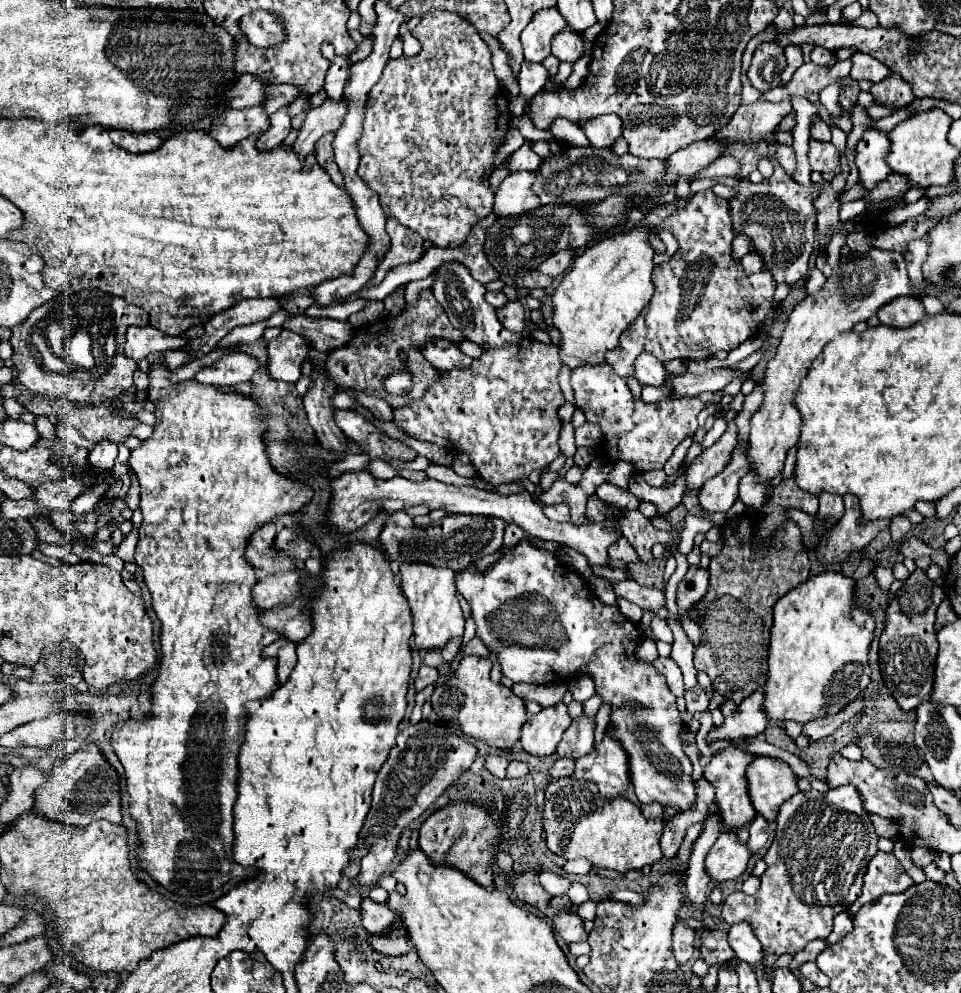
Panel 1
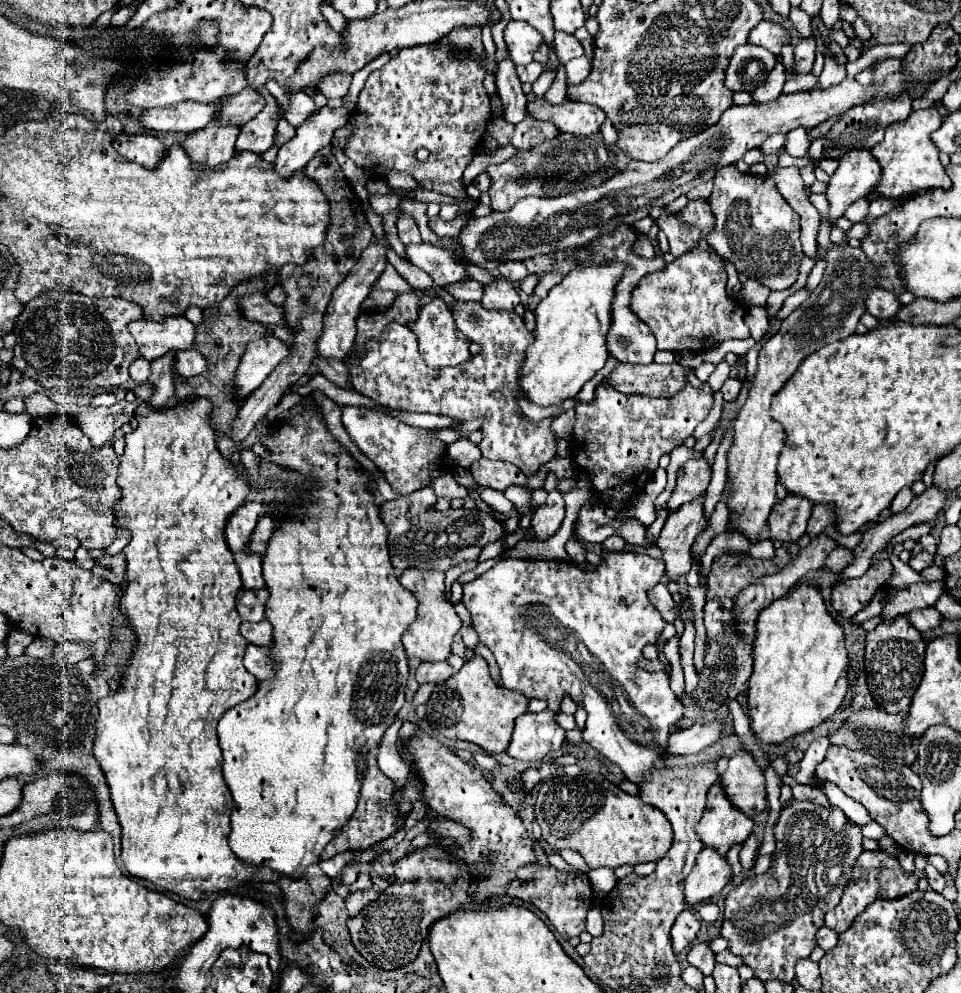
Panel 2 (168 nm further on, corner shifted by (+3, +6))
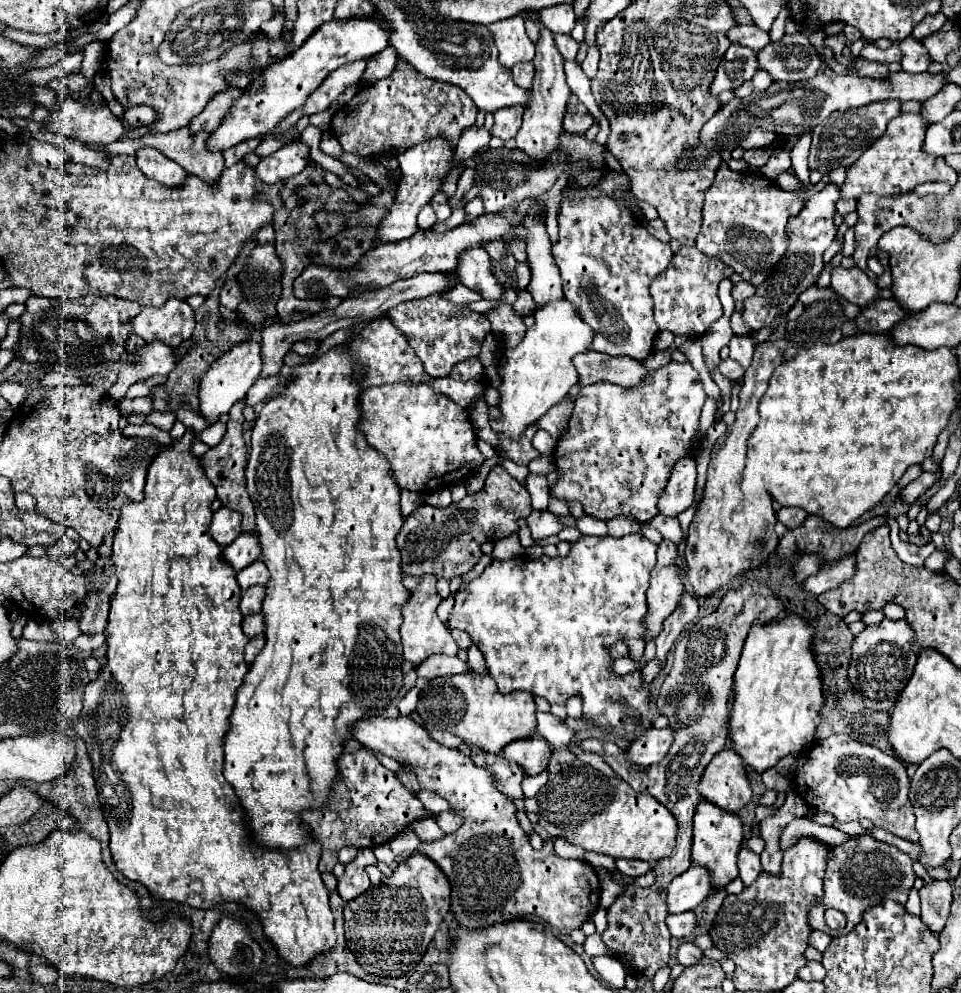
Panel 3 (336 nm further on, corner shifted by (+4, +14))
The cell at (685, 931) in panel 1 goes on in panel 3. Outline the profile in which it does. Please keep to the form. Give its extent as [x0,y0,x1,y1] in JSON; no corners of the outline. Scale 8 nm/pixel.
[666,911,696,937]

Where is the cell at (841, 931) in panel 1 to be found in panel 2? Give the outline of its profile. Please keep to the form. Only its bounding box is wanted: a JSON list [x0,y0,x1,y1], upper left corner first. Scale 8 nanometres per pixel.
[817,925,839,951]

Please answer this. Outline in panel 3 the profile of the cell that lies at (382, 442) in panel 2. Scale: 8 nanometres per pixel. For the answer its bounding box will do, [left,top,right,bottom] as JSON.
[360,385,484,493]

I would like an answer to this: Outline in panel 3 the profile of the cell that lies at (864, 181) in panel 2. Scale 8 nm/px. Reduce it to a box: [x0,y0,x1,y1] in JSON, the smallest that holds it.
[742,183,840,331]

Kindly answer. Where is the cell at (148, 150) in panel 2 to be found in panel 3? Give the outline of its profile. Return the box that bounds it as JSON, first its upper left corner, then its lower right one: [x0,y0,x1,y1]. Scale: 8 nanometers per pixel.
[136,147,186,187]

